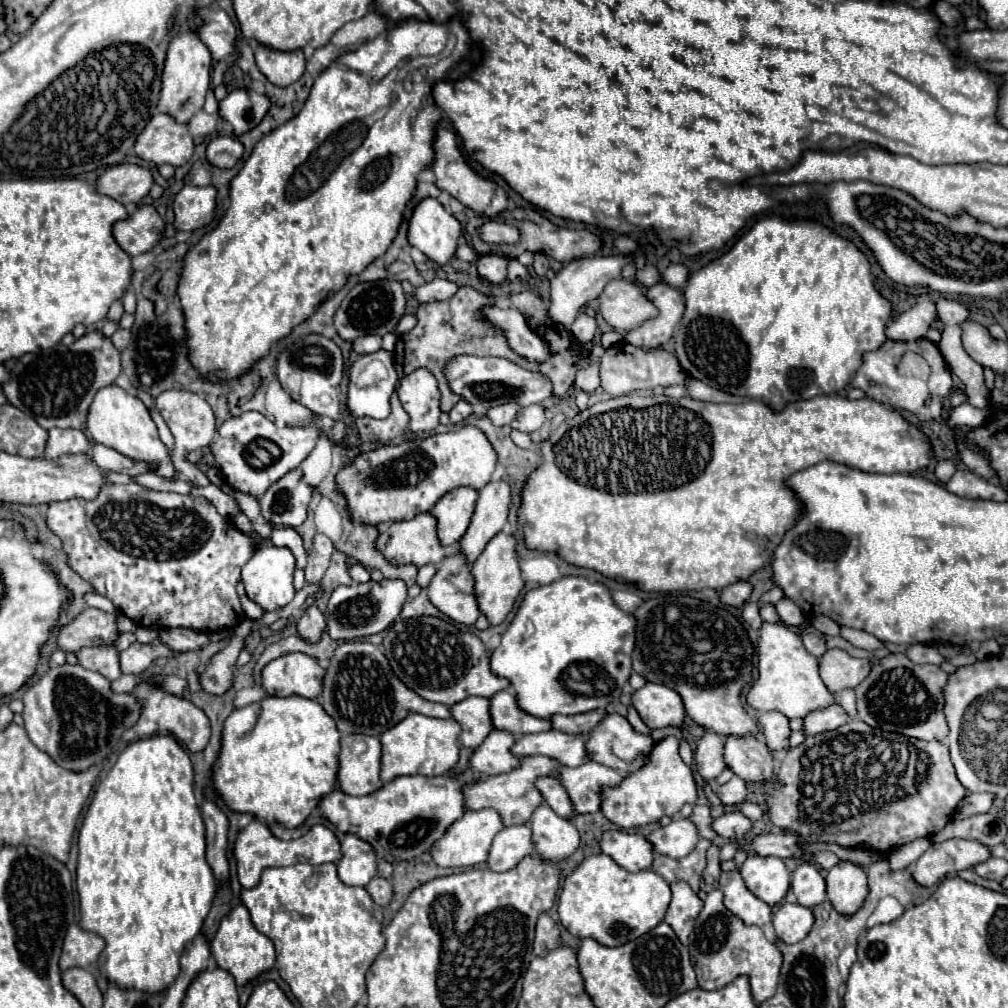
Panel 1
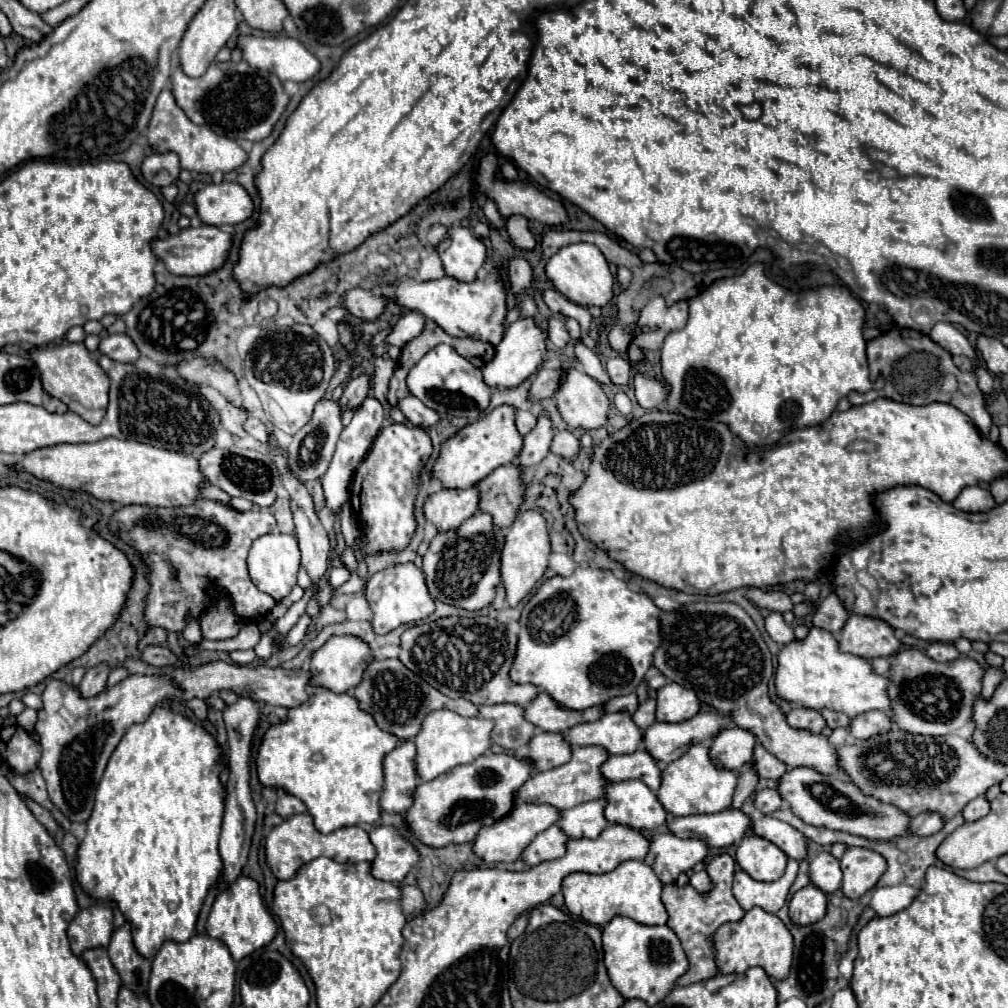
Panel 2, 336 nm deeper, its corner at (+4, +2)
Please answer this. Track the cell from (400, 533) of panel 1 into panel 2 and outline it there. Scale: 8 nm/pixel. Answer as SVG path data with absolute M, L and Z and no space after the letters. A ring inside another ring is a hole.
M475 486L467 490L439 490L425 500L423 514L437 532L457 530L463 520L477 512L477 500L479 492Z

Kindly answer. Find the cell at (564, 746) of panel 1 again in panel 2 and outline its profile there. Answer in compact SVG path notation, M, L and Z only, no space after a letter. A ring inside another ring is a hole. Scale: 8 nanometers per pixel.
M627 712L603 714L595 722L577 724L563 734L571 746L601 746L609 754L631 754L641 746L643 732L633 724Z

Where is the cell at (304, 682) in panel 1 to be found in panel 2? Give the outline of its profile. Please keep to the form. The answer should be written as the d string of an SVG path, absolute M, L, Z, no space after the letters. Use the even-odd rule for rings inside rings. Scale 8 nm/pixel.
M331 636L321 648L317 648L311 654L309 684L315 688L327 688L337 694L349 692L357 686L357 680L361 680L361 672L365 670L367 662L369 662L369 648L363 640L355 636Z

